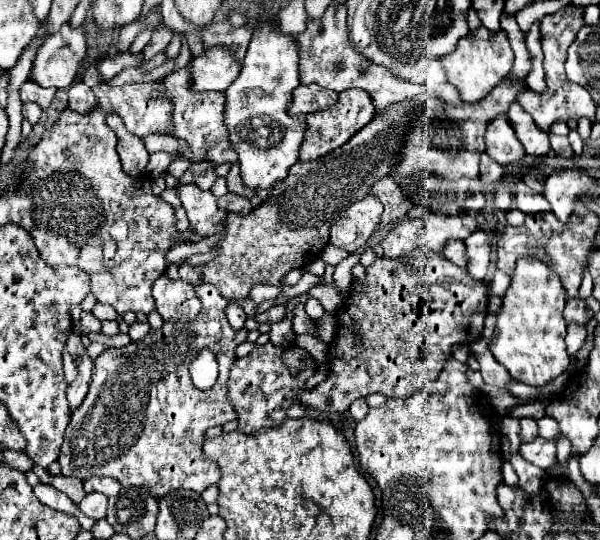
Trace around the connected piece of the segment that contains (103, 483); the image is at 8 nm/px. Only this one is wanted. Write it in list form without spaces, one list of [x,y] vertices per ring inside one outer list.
[[[107,477],[87,479],[87,481],[83,481],[83,485],[85,485],[85,491],[87,491],[87,493],[97,491],[97,493],[103,493],[103,495],[107,495],[107,497],[117,495],[119,489],[121,489],[119,483],[115,483],[115,479],[107,479]]]

